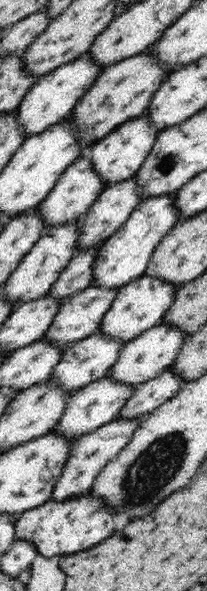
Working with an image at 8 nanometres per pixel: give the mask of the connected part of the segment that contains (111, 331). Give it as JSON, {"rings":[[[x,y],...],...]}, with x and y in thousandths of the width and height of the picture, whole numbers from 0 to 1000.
{"rings":[[[681,465],[671,472],[628,475],[570,489],[565,506],[498,536],[478,557],[546,572],[575,572],[594,575],[594,580],[614,580],[681,567],[691,560],[787,545],[787,536],[845,509],[850,492],[855,482],[807,477],[807,474],[729,465]]]}

